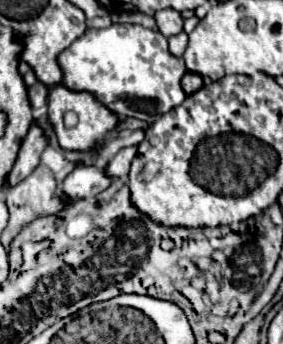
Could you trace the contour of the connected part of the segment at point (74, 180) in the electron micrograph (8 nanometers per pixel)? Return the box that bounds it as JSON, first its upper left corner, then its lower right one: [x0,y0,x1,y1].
[63,165,111,199]

